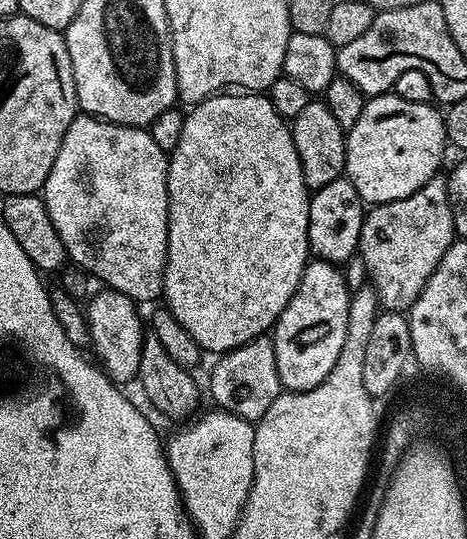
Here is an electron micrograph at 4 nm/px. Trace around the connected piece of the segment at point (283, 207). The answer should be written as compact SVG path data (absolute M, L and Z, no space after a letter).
M223 91L214 94L212 97L206 98L205 101L199 101L186 113L184 119L184 131L180 131L180 143L176 143L174 152L169 154L168 160L168 255L166 256L166 271L164 279L164 287L162 288L162 297L164 298L165 308L169 309L172 315L176 315L176 319L180 319L180 324L184 326L184 331L188 331L188 335L192 335L192 339L196 339L196 343L207 354L221 355L230 352L232 349L239 349L244 343L248 343L252 339L269 334L273 330L274 325L278 322L280 311L284 311L284 307L288 307L288 299L292 299L292 295L296 291L296 287L300 283L300 279L306 270L306 263L311 256L310 244L308 243L308 207L310 206L311 190L306 188L304 183L304 171L300 171L300 155L296 155L296 143L292 143L292 135L290 134L290 126L287 118L281 117L276 111L276 107L272 107L269 96L263 95L258 91Z

